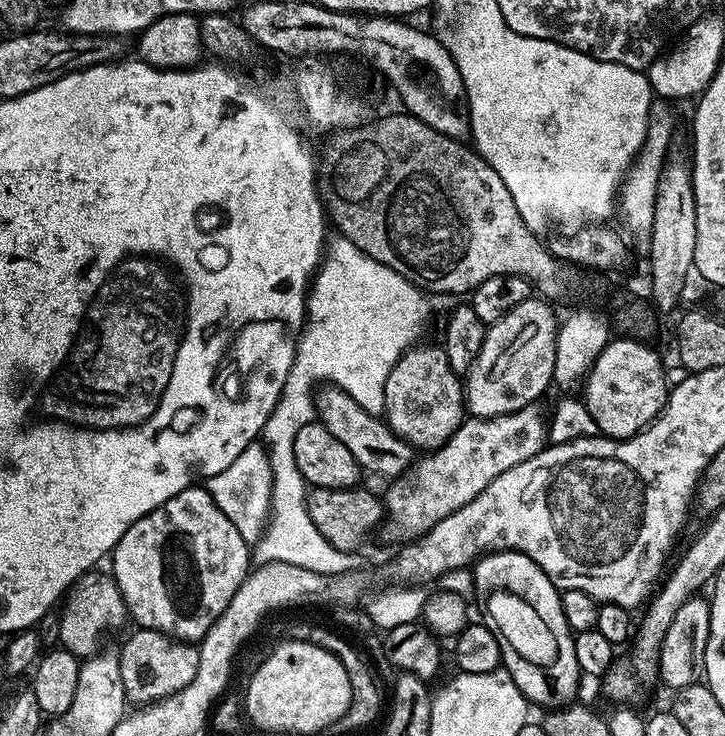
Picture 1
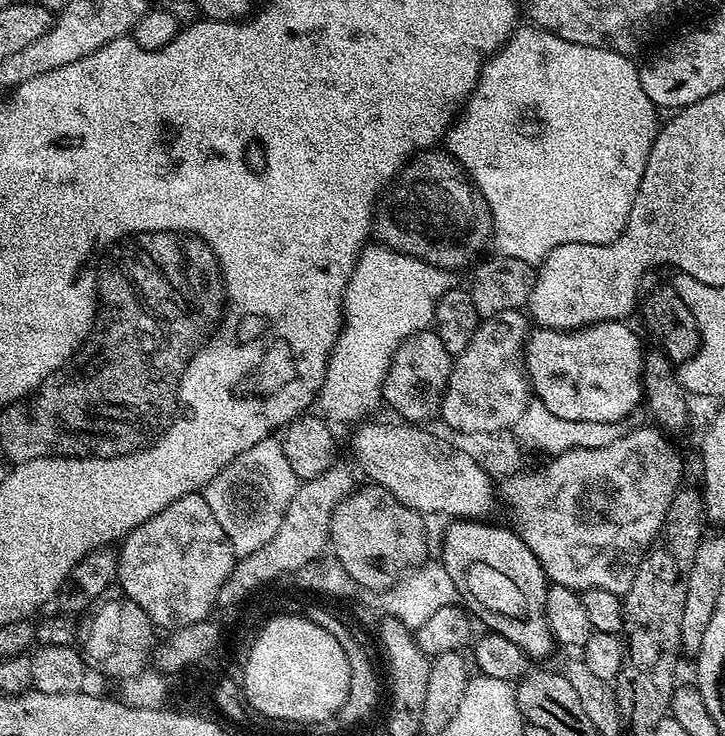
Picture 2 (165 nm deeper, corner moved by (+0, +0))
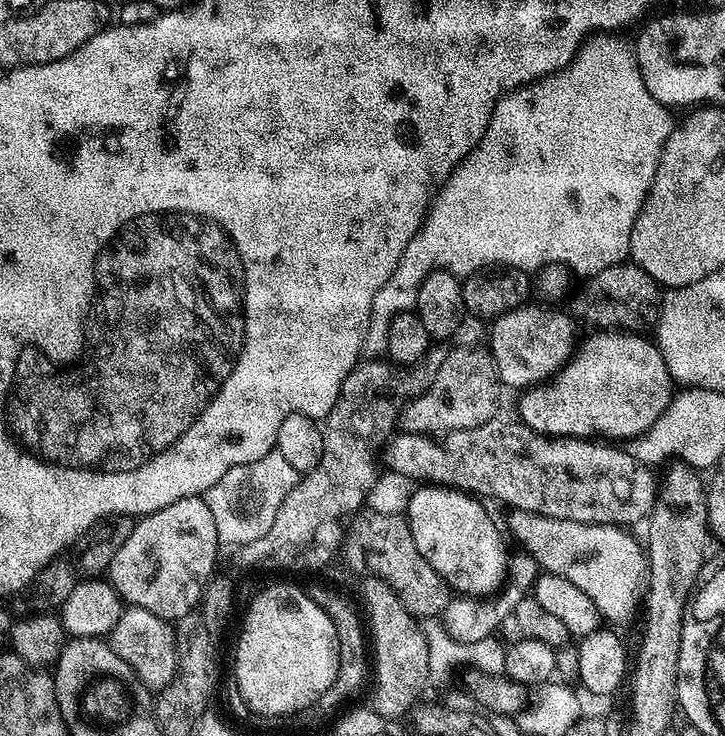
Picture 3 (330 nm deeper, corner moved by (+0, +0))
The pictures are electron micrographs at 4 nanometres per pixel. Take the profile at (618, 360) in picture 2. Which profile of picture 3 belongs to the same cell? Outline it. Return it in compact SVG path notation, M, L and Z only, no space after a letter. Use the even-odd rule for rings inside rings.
M525 303L513 312L502 314L491 325L490 351L496 361L501 385L519 390L551 381L573 359L578 348L576 342L577 321L567 311L555 312L540 304Z

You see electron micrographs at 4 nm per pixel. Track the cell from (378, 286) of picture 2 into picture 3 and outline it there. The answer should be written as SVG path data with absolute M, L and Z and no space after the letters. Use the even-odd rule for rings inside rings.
M596 34L585 39L580 45L579 52L560 71L534 80L527 86L505 91L504 95L496 101L492 117L486 126L486 134L482 134L482 138L477 142L475 148L448 175L448 179L435 193L434 207L427 213L424 223L420 226L420 231L414 234L414 238L406 246L404 257L398 262L394 274L390 274L390 278L384 283L382 290L378 290L372 303L373 317L391 318L399 312L415 309L416 299L425 278L437 270L451 272L452 275L463 278L489 266L521 268L524 272L536 274L546 264L563 264L569 266L573 273L581 272L584 278L591 278L602 270L606 270L606 266L623 264L629 259L634 224L642 210L644 200L648 196L650 186L654 182L660 155L665 142L668 141L672 133L674 119L672 120L671 114L668 113L671 111L665 105L660 104L658 98L654 98L654 94L650 94L650 90L646 90L646 82L642 82L642 74L636 61L633 45L629 41L627 44L626 41L619 40L618 37L619 35L616 34Z

